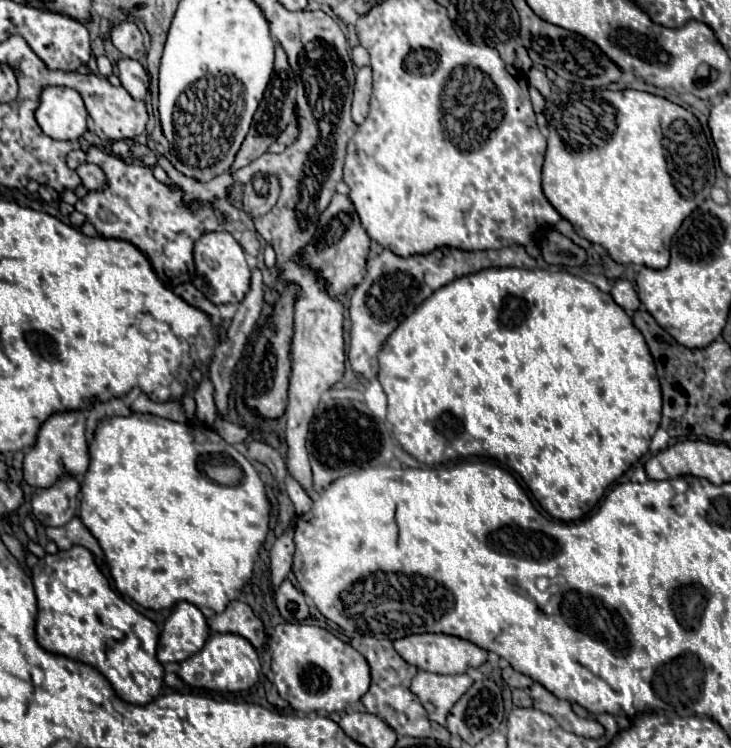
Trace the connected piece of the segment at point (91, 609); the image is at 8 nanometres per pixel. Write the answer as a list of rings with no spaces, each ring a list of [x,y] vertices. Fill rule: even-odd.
[[[73,545],[67,551],[45,555],[31,573],[39,605],[37,643],[49,653],[95,667],[127,703],[147,705],[155,701],[161,693],[165,673],[157,661],[161,631],[109,587],[93,553],[81,545]]]

